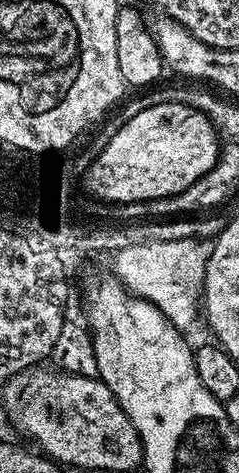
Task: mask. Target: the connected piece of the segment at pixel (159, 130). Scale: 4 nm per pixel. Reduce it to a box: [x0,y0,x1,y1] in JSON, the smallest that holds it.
[85,102,221,205]

